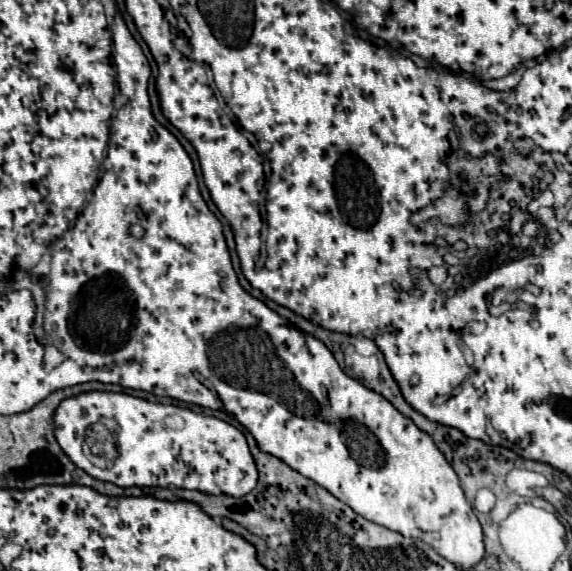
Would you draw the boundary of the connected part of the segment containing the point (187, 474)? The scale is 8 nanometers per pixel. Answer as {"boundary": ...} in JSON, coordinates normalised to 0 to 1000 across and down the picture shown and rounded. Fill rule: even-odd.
{"boundary":[[[143,688],[143,695],[122,695],[108,702],[101,713],[101,723],[94,723],[94,741],[98,741],[98,765],[101,776],[108,779],[108,790],[136,814],[147,821],[154,832],[192,842],[206,853],[315,853],[315,856],[343,856],[364,867],[402,867],[402,870],[427,870],[448,853],[451,842],[451,825],[444,814],[444,804],[437,797],[434,776],[427,762],[406,748],[402,741],[336,723],[329,716],[308,713],[308,709],[283,709],[283,706],[262,706],[220,688]],[[175,730],[192,730],[210,744],[206,772],[210,772],[210,797],[199,811],[196,821],[175,821],[164,818],[143,793],[143,772],[147,772],[147,755],[154,744],[168,741]]]}

